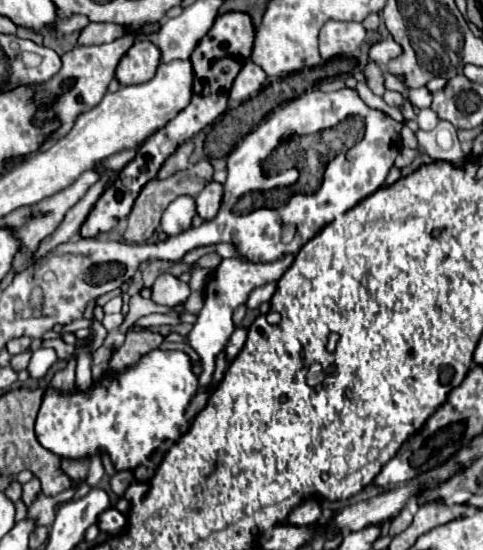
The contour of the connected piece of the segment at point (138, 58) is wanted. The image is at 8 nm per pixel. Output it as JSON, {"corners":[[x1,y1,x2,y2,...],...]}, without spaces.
{"corners":[[137,39,129,47,129,51,121,57,115,75,123,85,145,83,147,79,151,79,151,75,155,75,159,63,161,63,159,47,149,39]]}

